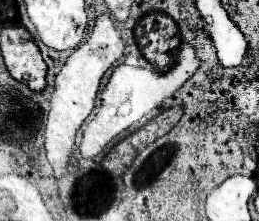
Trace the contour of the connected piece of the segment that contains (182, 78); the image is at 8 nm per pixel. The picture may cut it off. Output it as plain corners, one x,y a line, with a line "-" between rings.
185,43
179,49
177,63
165,73
157,73
155,69
119,65
113,71
109,83
105,85
105,89
101,93
101,107
97,109
93,119
85,125
83,139
81,139
81,145
79,145
81,157
83,159
97,157
107,147
107,143
111,139
121,135
125,129
129,129
133,123
137,123
143,115
157,109
167,97
171,97
197,71
197,67
199,67
199,59
195,55
195,49
191,45
185,45

